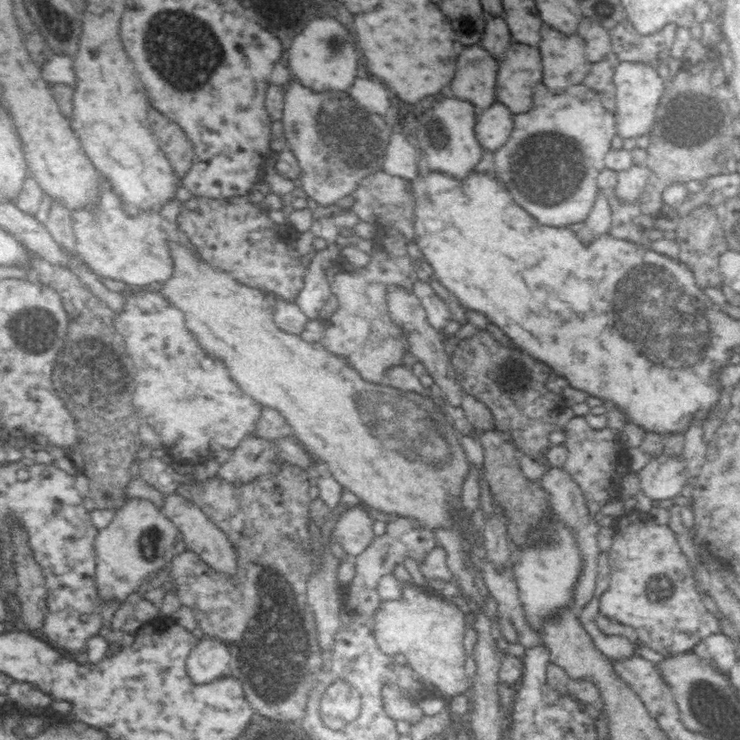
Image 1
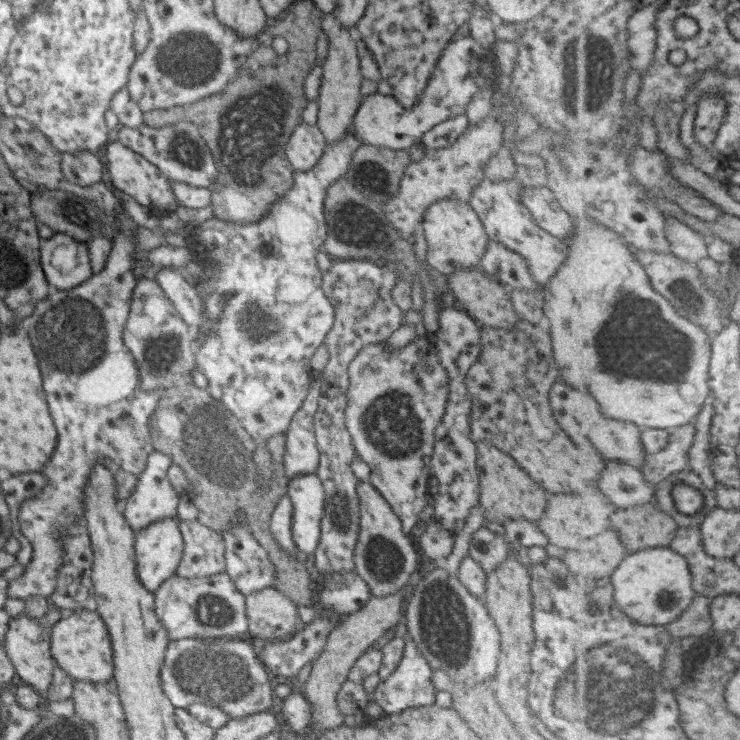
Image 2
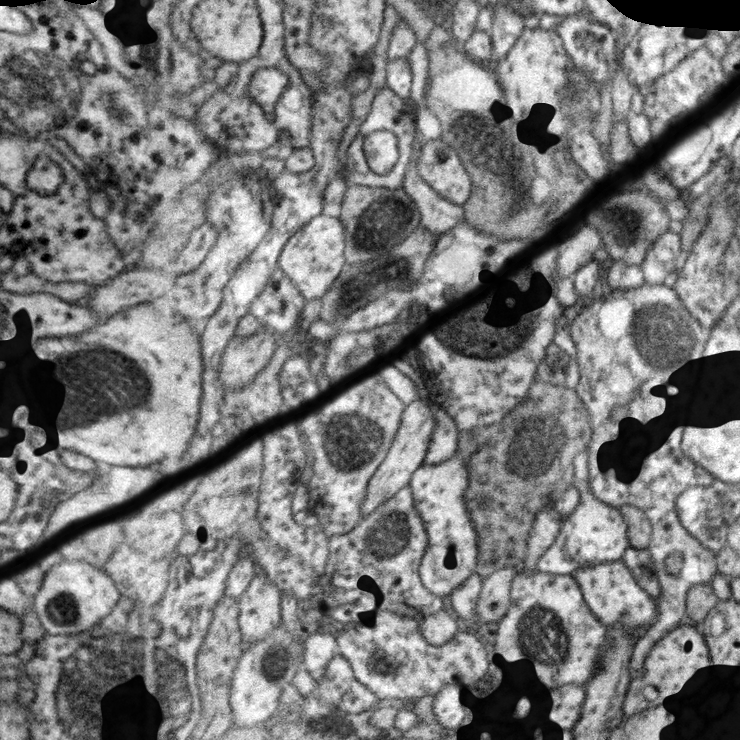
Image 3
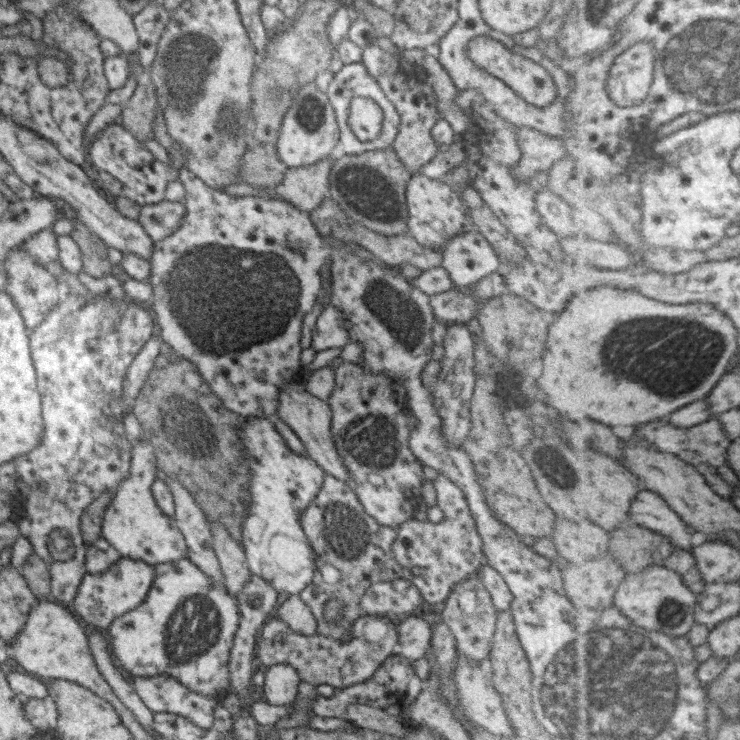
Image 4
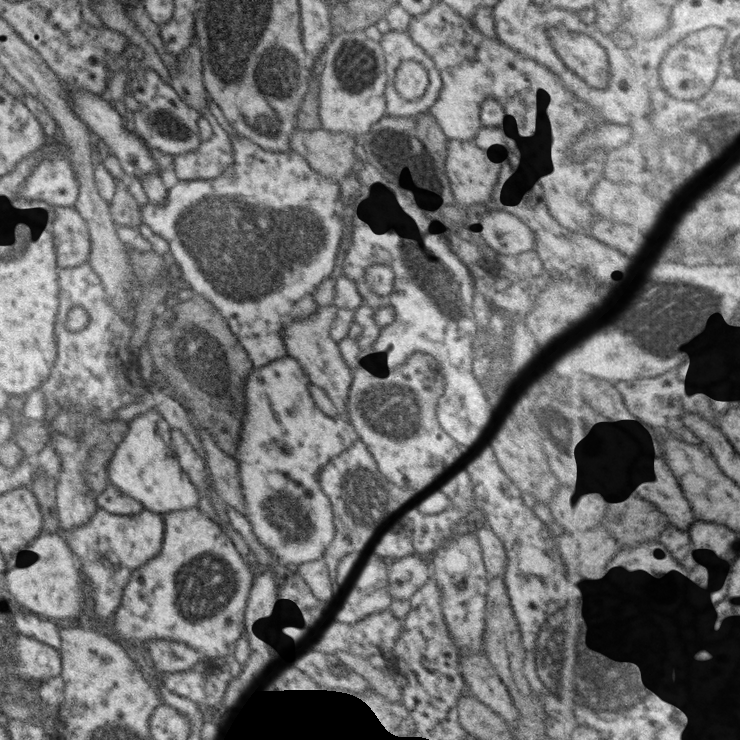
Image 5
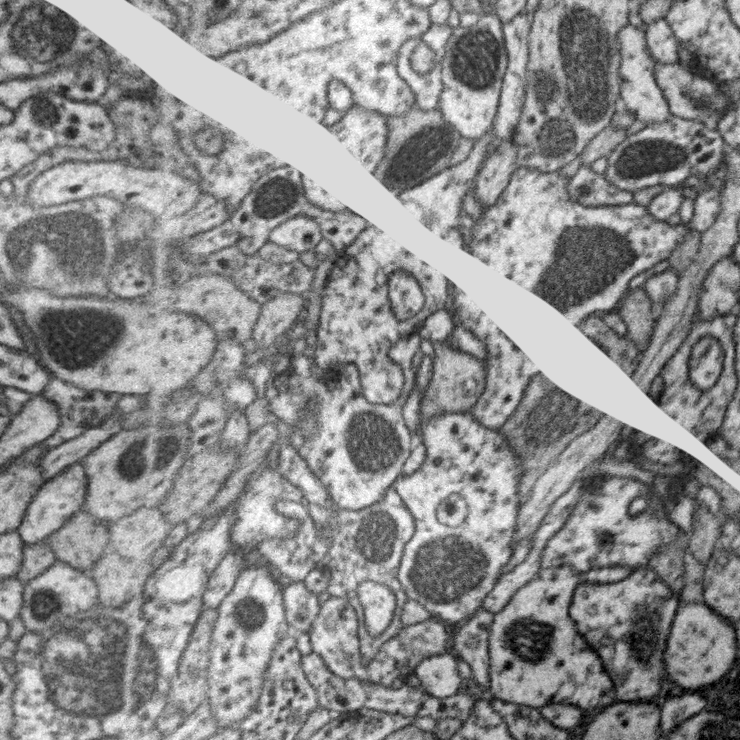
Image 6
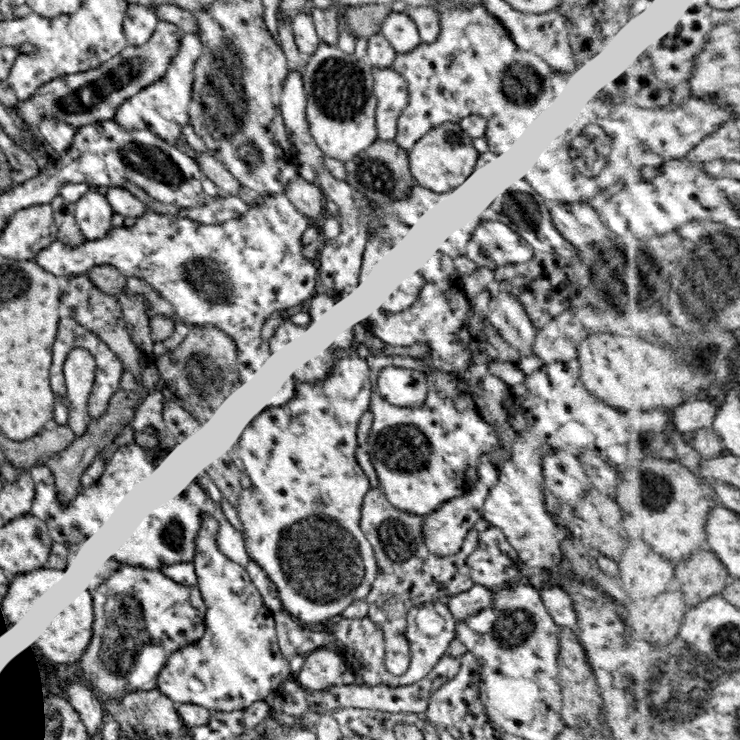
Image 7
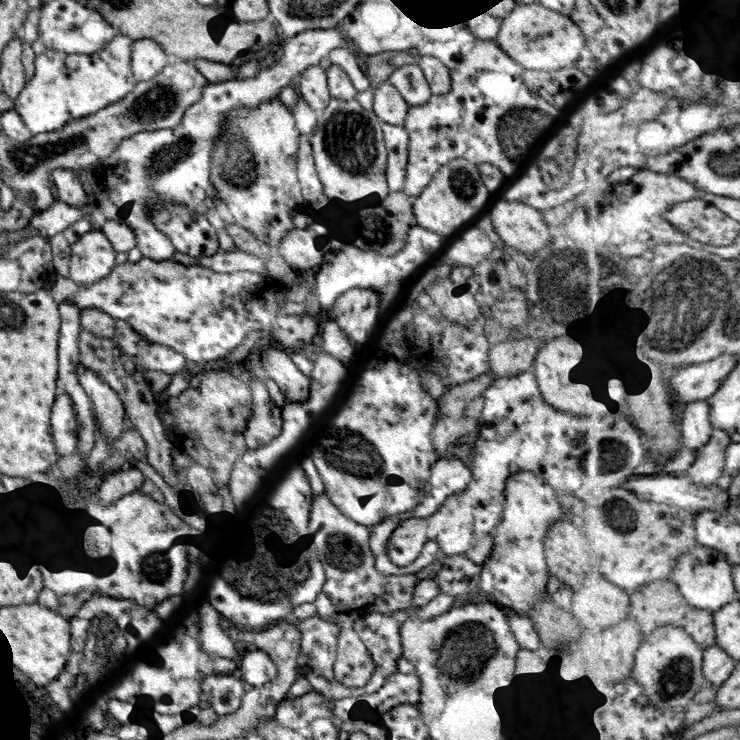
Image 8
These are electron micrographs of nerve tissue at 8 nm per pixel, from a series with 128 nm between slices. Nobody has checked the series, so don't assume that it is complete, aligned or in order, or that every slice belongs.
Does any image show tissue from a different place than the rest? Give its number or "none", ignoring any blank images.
1

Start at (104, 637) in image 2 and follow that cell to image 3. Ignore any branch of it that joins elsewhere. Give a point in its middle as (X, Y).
(680, 665)

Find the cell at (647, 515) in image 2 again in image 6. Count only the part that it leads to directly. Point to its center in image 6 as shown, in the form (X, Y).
(80, 541)

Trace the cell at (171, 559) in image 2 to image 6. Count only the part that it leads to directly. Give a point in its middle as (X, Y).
(628, 624)

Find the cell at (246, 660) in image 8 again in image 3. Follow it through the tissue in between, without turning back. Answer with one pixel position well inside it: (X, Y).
(448, 708)

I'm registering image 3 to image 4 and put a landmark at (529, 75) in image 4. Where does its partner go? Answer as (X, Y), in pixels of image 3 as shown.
(217, 104)

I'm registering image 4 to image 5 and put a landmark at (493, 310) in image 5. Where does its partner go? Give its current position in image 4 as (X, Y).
(447, 329)

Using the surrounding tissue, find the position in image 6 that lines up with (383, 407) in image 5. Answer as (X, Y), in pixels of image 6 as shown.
(372, 439)

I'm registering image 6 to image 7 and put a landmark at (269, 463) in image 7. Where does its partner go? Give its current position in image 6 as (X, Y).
(502, 480)

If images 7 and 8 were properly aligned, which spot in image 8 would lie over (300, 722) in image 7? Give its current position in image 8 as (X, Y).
(245, 724)

